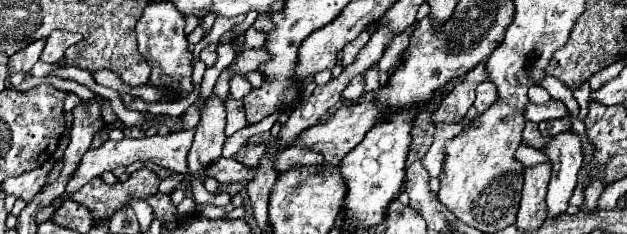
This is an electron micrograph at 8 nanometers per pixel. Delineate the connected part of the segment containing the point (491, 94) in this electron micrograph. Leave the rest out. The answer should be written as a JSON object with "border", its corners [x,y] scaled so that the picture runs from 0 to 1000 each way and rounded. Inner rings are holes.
{"border":[[[770,346],[761,363],[761,423],[758,423],[758,457],[764,483],[770,483],[786,432],[793,423],[793,380],[783,346]]]}

